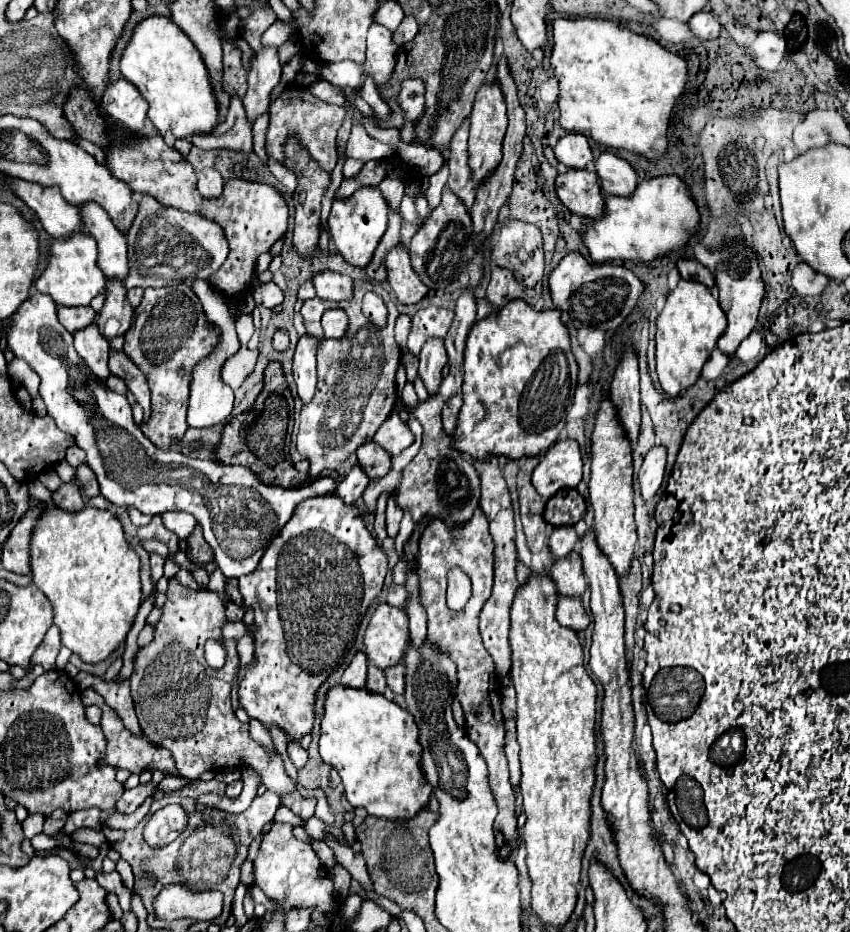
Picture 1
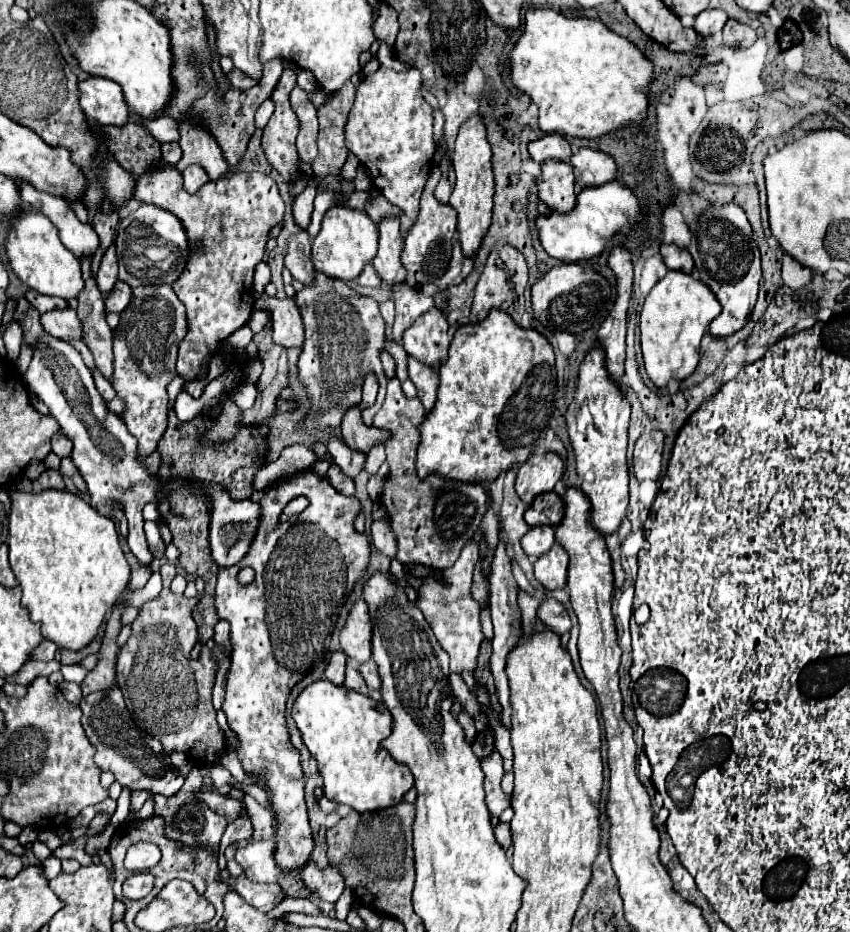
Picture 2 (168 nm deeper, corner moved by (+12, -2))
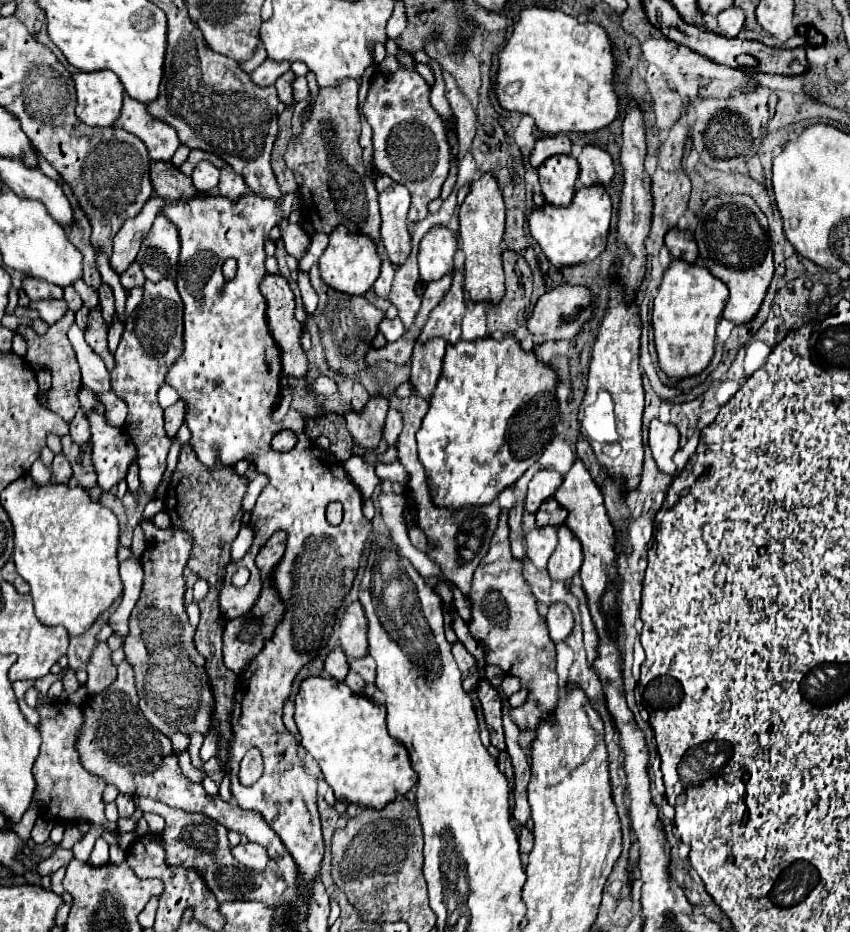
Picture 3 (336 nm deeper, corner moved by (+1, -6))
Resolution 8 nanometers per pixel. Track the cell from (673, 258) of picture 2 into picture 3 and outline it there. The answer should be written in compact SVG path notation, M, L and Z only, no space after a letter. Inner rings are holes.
M683 229L667 231L665 245L667 245L667 249L671 251L673 257L683 259L687 263L695 263L697 261L699 251L697 251L697 243L695 243L691 231L683 231Z

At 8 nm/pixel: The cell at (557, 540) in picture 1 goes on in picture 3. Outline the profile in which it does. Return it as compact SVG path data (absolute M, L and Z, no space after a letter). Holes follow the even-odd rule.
M535 527L525 535L525 551L537 569L545 569L551 551L557 547L555 527Z

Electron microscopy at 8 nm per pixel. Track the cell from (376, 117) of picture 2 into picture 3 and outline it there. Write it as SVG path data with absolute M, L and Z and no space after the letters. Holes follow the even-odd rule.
M399 69L395 73L377 73L363 103L363 117L373 129L375 167L409 189L409 221L413 223L427 217L427 205L441 195L441 187L451 167L445 127L429 103L429 93L431 87L417 71Z

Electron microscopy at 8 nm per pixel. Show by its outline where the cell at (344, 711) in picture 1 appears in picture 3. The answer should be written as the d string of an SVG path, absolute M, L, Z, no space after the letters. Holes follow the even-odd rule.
M339 647L329 651L323 667L333 679L307 677L301 681L295 695L295 723L301 735L301 745L319 763L323 779L331 785L337 799L381 809L405 795L417 783L409 753L405 745L391 739L387 733L385 707L365 695L351 693L351 689L341 683L349 673L349 665Z

